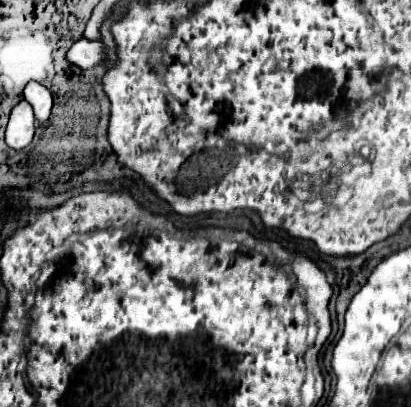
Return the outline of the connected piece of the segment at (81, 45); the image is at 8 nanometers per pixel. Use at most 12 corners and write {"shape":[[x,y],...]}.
{"shape":[[80,38],[66,60],[82,70],[104,60],[104,46]]}

